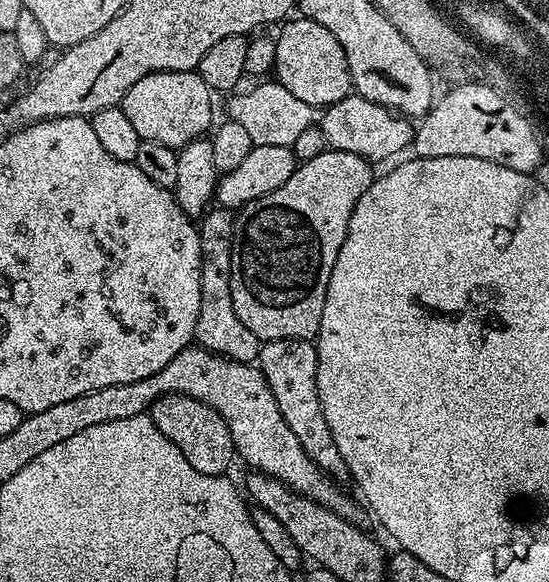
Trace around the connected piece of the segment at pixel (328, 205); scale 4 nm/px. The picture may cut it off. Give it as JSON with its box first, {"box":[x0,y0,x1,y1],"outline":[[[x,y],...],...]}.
{"box":[232,148,376,343],"outline":[[[327,148],[324,152],[320,152],[320,156],[305,159],[292,172],[292,176],[288,176],[288,180],[284,180],[284,184],[280,184],[280,188],[276,188],[276,192],[268,192],[268,196],[260,196],[260,200],[252,200],[237,211],[234,219],[234,239],[232,240],[232,308],[236,308],[236,316],[240,316],[240,324],[244,324],[244,328],[248,328],[248,332],[252,332],[252,336],[256,336],[259,343],[288,340],[289,338],[305,342],[317,339],[320,332],[320,316],[324,316],[324,296],[328,292],[328,280],[332,276],[336,256],[340,256],[340,248],[344,244],[344,236],[348,232],[348,220],[352,220],[356,200],[360,200],[360,196],[364,196],[364,192],[368,192],[370,183],[376,177],[375,171],[370,170],[373,170],[371,163],[366,159],[356,156],[352,152],[340,152]]]}

